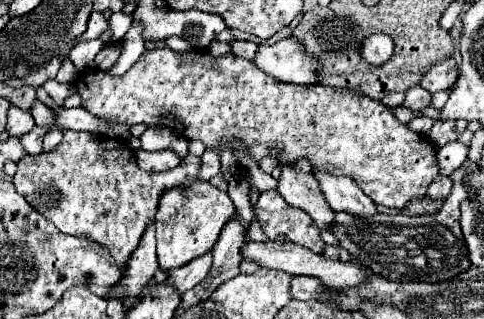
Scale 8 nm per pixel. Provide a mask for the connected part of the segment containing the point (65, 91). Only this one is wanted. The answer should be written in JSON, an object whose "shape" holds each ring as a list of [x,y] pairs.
{"shape":[[[49,79],[49,81],[47,81],[43,87],[45,87],[45,91],[49,93],[49,97],[51,97],[51,99],[53,99],[57,105],[63,105],[67,97],[71,97],[71,95],[75,95],[75,93],[77,93],[73,83],[63,85],[63,83],[55,81],[55,79]]]}

